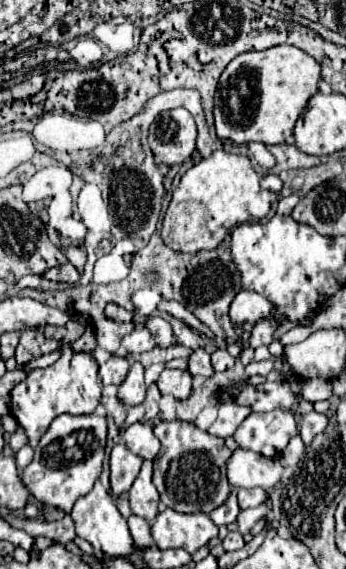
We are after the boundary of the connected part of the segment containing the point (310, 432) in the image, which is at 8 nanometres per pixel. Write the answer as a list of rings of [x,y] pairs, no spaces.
[[[315,410],[305,414],[301,420],[301,430],[299,430],[303,442],[309,444],[317,434],[321,434],[327,428],[327,424],[329,424],[329,418],[325,414],[319,414]]]

